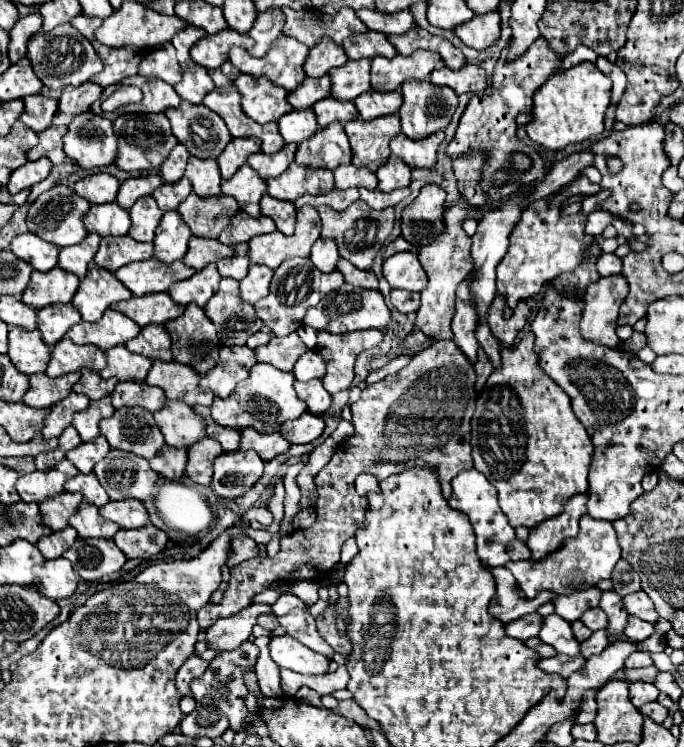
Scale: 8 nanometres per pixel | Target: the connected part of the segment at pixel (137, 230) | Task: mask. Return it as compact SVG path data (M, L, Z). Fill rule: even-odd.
M145 195L135 201L131 207L131 229L129 235L135 241L153 241L155 239L155 229L163 217L163 211L157 207L153 195Z

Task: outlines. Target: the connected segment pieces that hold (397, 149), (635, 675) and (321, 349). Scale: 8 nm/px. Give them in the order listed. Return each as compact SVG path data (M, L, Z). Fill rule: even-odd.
M437 131L429 137L425 137L425 141L413 141L409 137L405 137L405 133L399 133L393 141L391 141L391 153L395 153L397 157L401 157L409 167L431 167L435 163L437 157L437 147L443 141L443 131Z
M651 665L647 669L623 669L623 677L627 683L633 683L633 681L655 681L655 675L657 675L657 669Z
M377 329L353 331L347 335L333 335L329 331L317 331L317 353L325 359L327 373L323 385L329 393L349 389L353 381L355 357L383 341L383 333Z

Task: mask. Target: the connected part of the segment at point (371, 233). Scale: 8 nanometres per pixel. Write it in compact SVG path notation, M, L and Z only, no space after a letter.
M357 199L353 205L349 205L349 209L343 211L335 211L329 205L321 205L317 207L319 211L319 219L323 225L321 237L329 237L335 239L339 245L339 255L347 261L351 261L355 267L359 269L371 269L371 263L375 259L375 255L381 251L385 239L389 237L393 223L395 223L395 213L393 209L383 209L383 211L373 211L369 209L369 205L365 205L365 201Z

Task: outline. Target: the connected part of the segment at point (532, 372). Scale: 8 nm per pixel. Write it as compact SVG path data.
M533 333L525 335L513 349L501 351L501 369L491 373L487 385L495 389L485 387L471 421L473 467L495 485L509 523L533 529L541 521L563 513L565 501L573 495L589 491L587 475L593 445L585 427L573 415L565 391L539 373Z

